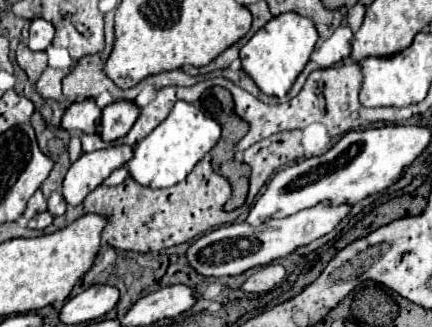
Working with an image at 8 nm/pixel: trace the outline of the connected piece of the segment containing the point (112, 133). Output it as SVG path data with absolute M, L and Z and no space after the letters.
M114 101L102 109L98 135L102 137L102 141L108 141L108 143L116 141L132 129L136 119L138 119L138 107L134 103Z

